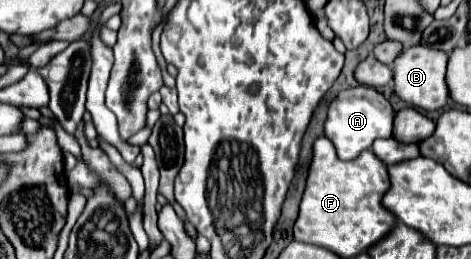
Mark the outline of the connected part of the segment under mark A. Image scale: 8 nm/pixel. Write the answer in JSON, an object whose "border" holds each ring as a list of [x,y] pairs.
{"border":[[[354,86],[342,90],[328,106],[328,116],[324,122],[324,136],[334,144],[340,160],[356,158],[362,150],[368,150],[376,138],[392,136],[394,110],[390,102],[370,86]]]}

